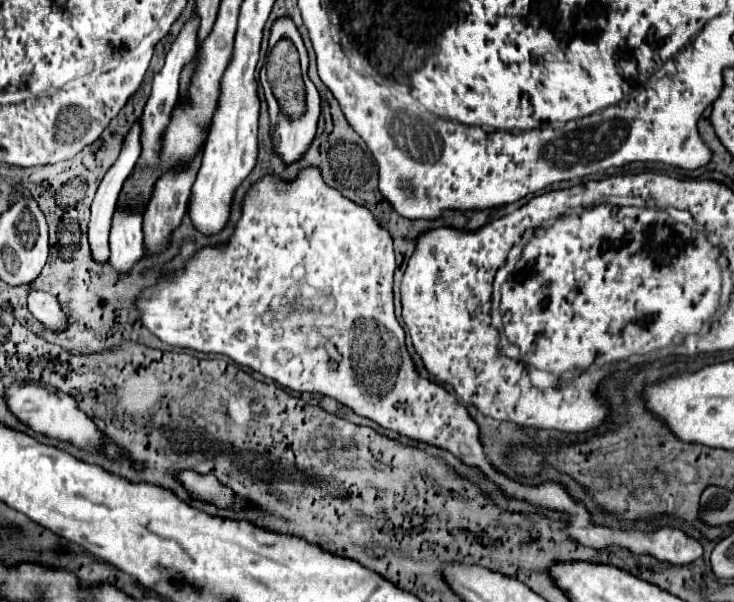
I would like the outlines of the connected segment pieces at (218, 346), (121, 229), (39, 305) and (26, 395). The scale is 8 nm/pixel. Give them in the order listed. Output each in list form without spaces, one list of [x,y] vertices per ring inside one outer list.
[[[304,167],[298,171],[296,179],[294,181],[284,181],[280,179],[278,175],[274,173],[266,173],[260,181],[252,183],[248,193],[244,195],[244,201],[242,201],[242,209],[240,209],[240,221],[236,223],[236,229],[230,237],[228,243],[218,243],[218,245],[206,245],[202,247],[200,251],[196,251],[188,261],[186,261],[186,267],[182,269],[180,275],[172,275],[172,273],[162,273],[158,277],[158,283],[154,287],[146,287],[144,291],[140,291],[140,295],[136,297],[134,305],[138,309],[138,315],[140,315],[140,321],[146,329],[150,329],[160,341],[172,345],[172,347],[186,347],[186,349],[194,349],[194,351],[200,351],[200,353],[220,353],[220,355],[226,355],[230,357],[232,361],[236,361],[238,365],[242,367],[250,367],[258,373],[262,373],[264,377],[270,377],[274,381],[278,381],[282,387],[288,387],[292,391],[310,391],[310,393],[322,393],[322,395],[330,395],[334,397],[338,403],[350,407],[354,413],[362,415],[362,417],[368,417],[372,421],[376,421],[378,425],[386,427],[386,429],[392,429],[400,435],[406,435],[406,437],[412,437],[412,439],[418,439],[418,441],[426,441],[426,443],[432,443],[432,445],[438,445],[442,449],[448,449],[452,451],[454,455],[462,457],[464,463],[468,465],[478,465],[478,469],[488,475],[492,481],[496,481],[500,485],[500,489],[510,495],[510,497],[522,497],[522,499],[528,499],[536,505],[542,505],[542,507],[550,507],[550,509],[558,509],[558,511],[566,511],[570,513],[570,521],[568,521],[568,529],[570,529],[570,537],[574,537],[576,541],[582,541],[582,545],[588,545],[588,547],[594,547],[594,549],[602,549],[606,545],[622,545],[626,549],[630,549],[632,553],[650,553],[654,555],[656,559],[660,561],[668,561],[672,565],[686,565],[686,563],[692,563],[696,561],[698,557],[702,557],[702,543],[698,539],[692,539],[690,535],[686,535],[682,529],[676,529],[676,527],[670,527],[670,525],[664,525],[656,531],[638,531],[638,529],[630,529],[630,531],[614,531],[612,527],[608,525],[596,525],[592,523],[592,515],[590,511],[586,509],[586,505],[578,499],[574,499],[568,489],[562,485],[562,483],[556,483],[556,481],[544,481],[540,485],[528,485],[528,483],[522,483],[514,477],[508,477],[506,473],[502,471],[496,471],[494,465],[490,463],[490,457],[486,455],[484,451],[484,445],[482,445],[482,439],[480,439],[480,427],[476,425],[476,421],[468,415],[466,407],[458,405],[456,397],[450,395],[444,387],[432,383],[432,381],[426,381],[422,379],[416,371],[414,371],[414,363],[406,351],[406,345],[404,345],[404,329],[402,325],[398,323],[398,319],[394,317],[394,303],[392,303],[392,275],[394,275],[394,269],[396,269],[396,263],[394,263],[394,245],[392,245],[392,237],[390,233],[376,221],[374,213],[370,209],[366,209],[364,205],[358,205],[354,201],[350,201],[348,197],[344,197],[340,191],[332,189],[326,185],[326,181],[322,179],[322,171],[318,167]]]
[[[120,203],[114,209],[110,227],[110,263],[120,273],[126,273],[144,253],[142,219],[144,213],[124,211]]]
[[[30,291],[28,293],[28,309],[50,331],[62,331],[68,323],[68,317],[62,313],[56,297],[50,293]]]
[[[16,383],[8,389],[8,405],[14,415],[30,425],[38,433],[46,433],[48,437],[56,437],[62,441],[72,441],[78,447],[100,447],[104,443],[104,435],[96,429],[96,425],[76,407],[76,401],[60,391],[48,391],[40,383]]]

